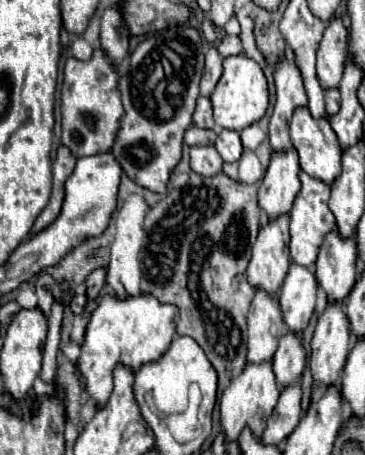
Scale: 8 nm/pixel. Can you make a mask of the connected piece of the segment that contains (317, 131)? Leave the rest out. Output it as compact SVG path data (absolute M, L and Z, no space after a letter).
M301 108L301 110L295 110L289 128L291 128L291 144L299 154L301 170L307 172L309 176L321 180L323 184L331 186L335 182L335 178L341 174L341 150L337 146L337 136L333 134L329 122L325 118L315 120L315 118L311 118L307 108Z

